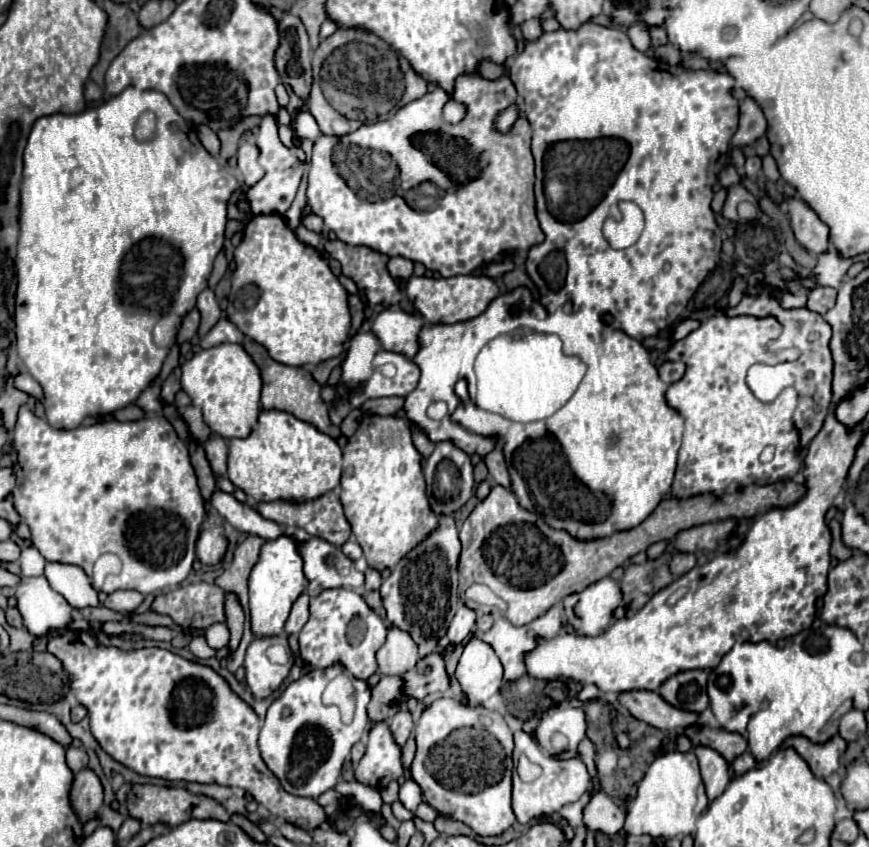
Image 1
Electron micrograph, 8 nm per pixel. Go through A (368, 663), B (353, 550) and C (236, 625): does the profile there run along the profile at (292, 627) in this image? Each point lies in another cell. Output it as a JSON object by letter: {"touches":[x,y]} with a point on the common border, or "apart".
{"A":{"touches":[307,619]},"B":"apart","C":"apart"}

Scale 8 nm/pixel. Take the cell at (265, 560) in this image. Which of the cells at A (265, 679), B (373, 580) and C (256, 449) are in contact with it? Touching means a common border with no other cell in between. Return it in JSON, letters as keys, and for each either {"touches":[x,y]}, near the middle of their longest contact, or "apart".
{"A":{"touches":[269,635]},"B":"apart","C":"apart"}

